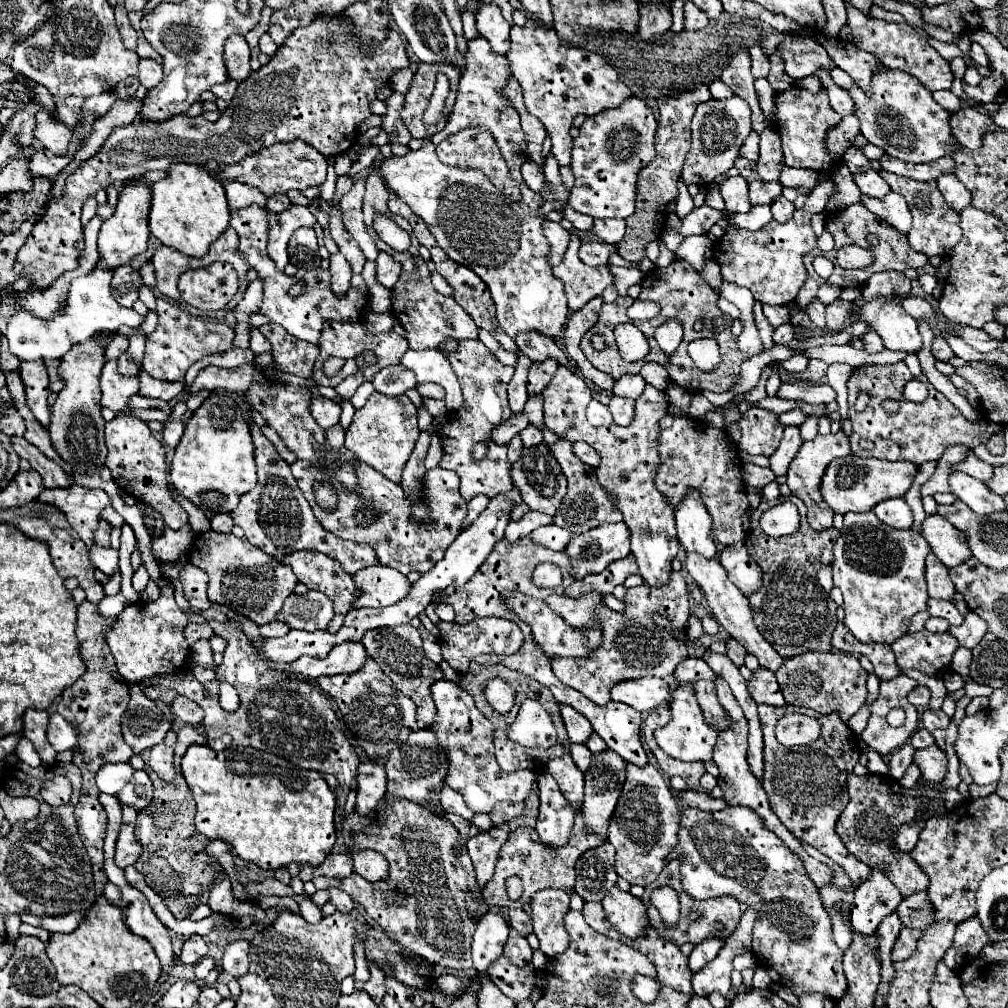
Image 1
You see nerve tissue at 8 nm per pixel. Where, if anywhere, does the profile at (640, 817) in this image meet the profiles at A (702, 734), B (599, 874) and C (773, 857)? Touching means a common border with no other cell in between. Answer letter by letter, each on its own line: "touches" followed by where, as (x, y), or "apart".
A: apart
B: touches (614, 857)
C: touches (677, 836)

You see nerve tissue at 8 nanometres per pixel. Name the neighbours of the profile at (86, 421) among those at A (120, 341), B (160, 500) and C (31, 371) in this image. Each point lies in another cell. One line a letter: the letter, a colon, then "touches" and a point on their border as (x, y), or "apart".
A: touches (105, 350)
B: touches (105, 443)
C: touches (50, 418)

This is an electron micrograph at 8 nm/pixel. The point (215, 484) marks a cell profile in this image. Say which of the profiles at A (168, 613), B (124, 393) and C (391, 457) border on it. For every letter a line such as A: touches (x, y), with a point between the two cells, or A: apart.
A: apart
B: apart
C: apart

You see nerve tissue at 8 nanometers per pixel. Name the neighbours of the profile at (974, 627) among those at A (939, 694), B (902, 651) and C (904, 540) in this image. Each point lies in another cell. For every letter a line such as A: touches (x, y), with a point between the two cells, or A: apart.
A: apart
B: touches (954, 637)
C: apart

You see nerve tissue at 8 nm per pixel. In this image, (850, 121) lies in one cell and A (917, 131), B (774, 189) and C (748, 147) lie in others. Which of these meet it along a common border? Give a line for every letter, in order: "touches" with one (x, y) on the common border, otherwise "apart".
A: touches (859, 121)
B: apart
C: apart

